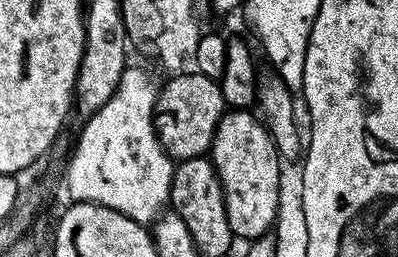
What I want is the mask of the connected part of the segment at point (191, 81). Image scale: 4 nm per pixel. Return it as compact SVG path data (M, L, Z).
M201 74L172 75L168 80L165 87L163 84L157 90L152 114L152 124L162 149L174 161L207 156L212 149L218 121L226 110L219 82Z

